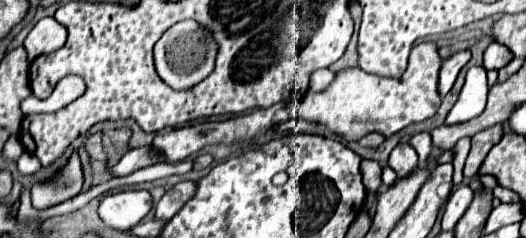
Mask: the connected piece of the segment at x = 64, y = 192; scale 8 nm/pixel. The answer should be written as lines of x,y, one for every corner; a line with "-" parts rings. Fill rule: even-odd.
73,155
69,159
69,165
51,181
39,183
31,189
31,199
35,209
47,209
51,205
57,205
65,199
75,197
81,191
83,185
83,173
79,157

